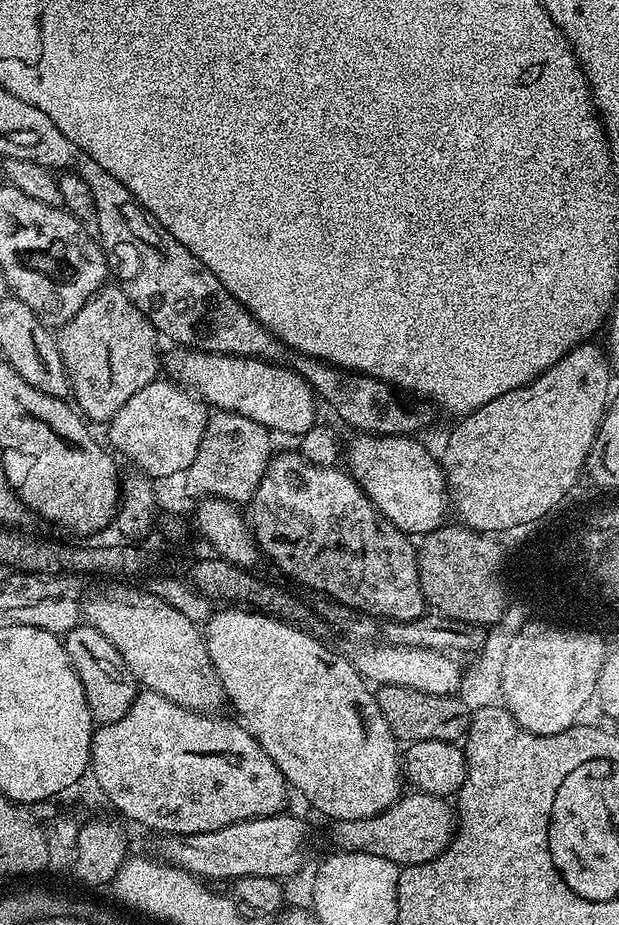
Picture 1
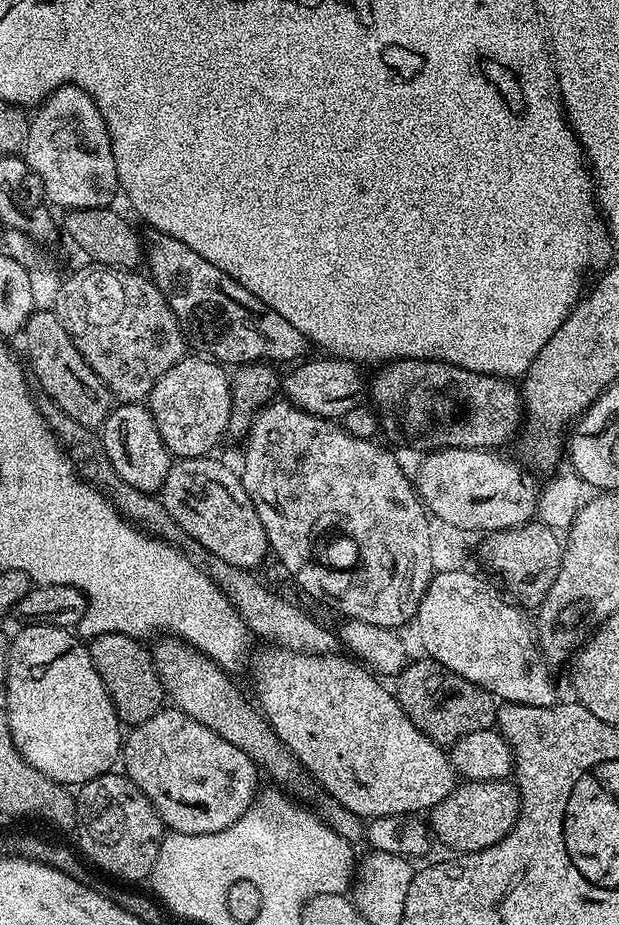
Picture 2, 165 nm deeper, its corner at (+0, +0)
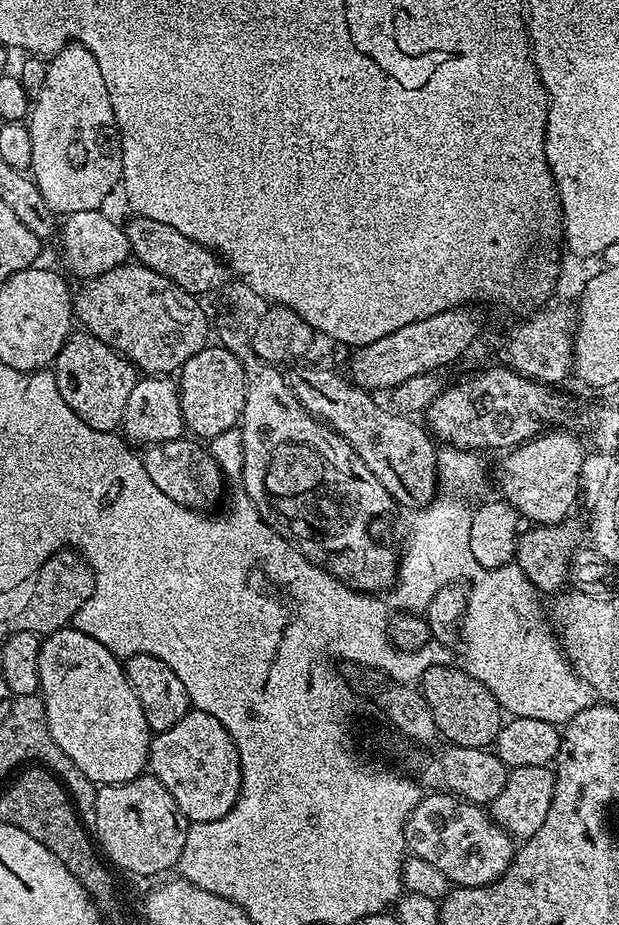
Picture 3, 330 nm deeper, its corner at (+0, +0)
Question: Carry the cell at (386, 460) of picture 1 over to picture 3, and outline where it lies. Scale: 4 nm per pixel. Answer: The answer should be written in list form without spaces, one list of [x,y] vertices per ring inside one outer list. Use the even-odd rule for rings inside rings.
[[[549,430],[511,449],[496,468],[499,495],[533,525],[560,524],[569,519],[580,492],[580,471],[584,468],[584,448],[568,432]]]

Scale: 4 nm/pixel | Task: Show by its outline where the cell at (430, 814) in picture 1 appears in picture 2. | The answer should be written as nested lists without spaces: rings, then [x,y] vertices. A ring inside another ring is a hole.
[[[469,780],[457,783],[453,792],[430,809],[430,832],[456,854],[494,846],[516,825],[520,794],[508,780]]]

